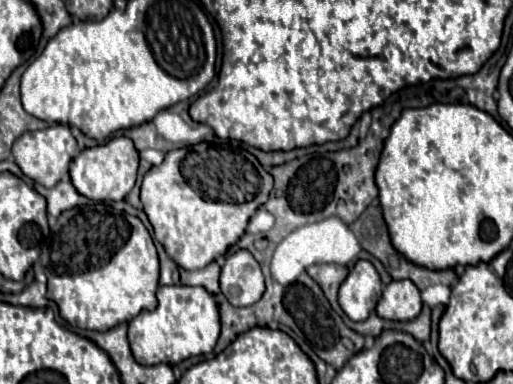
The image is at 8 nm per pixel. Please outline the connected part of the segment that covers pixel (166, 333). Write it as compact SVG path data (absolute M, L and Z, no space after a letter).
M170 285L160 287L156 299L158 307L154 311L142 311L138 317L130 321L128 327L132 355L140 365L176 365L188 357L212 353L220 335L218 304L214 295L202 287Z

